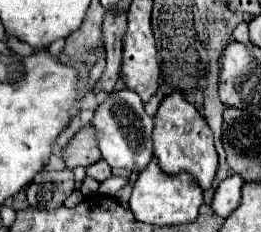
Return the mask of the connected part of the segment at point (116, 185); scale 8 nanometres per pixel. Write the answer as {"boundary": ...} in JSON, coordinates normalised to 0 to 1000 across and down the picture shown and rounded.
{"boundary":[[[421,763],[414,780],[398,780],[383,797],[383,832],[414,841],[414,849],[437,849],[483,797],[490,797],[490,763]]]}

